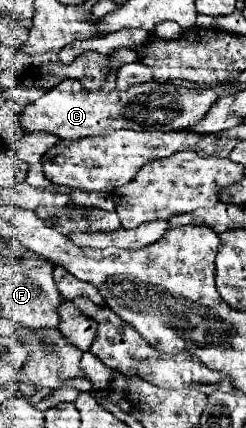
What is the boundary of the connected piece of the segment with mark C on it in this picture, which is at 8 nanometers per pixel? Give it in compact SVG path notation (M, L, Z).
M64 79L52 91L46 91L38 101L24 107L20 115L20 125L26 131L48 131L58 135L60 139L80 139L88 135L110 135L120 129L136 129L136 131L178 131L196 125L216 101L216 91L206 89L184 89L184 93L168 85L168 83L152 83L152 97L148 101L138 103L122 101L122 91L86 91L78 79Z

